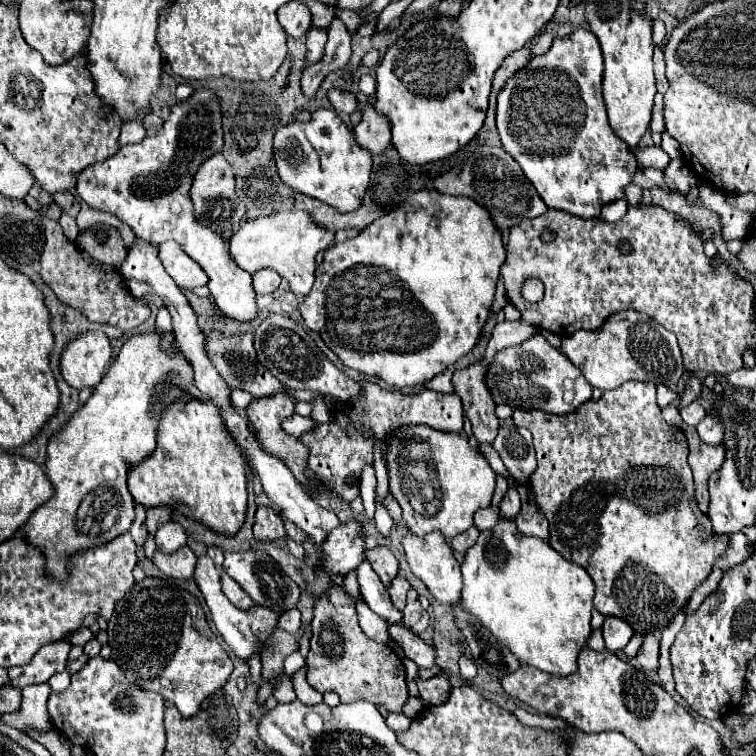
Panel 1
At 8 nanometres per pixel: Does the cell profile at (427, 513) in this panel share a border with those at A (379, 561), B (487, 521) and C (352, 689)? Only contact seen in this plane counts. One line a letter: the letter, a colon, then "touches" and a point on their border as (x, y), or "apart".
A: apart
B: touches (477, 511)
C: apart

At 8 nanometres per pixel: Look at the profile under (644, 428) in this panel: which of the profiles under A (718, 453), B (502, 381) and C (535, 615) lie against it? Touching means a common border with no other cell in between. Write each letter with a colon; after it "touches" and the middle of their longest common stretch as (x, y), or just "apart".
A: touches (691, 470)
B: touches (550, 412)
C: touches (578, 565)

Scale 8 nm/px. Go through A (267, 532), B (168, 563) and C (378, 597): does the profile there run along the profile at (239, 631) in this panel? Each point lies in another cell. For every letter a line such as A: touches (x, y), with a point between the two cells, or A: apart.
A: apart
B: touches (195, 568)
C: apart

